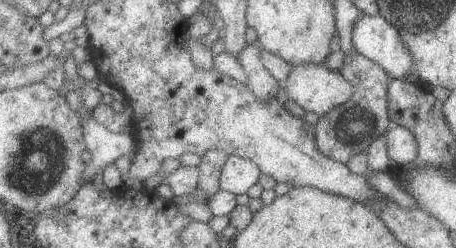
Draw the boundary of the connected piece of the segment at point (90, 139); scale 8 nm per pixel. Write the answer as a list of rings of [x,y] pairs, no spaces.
[[[95,116],[83,120],[85,126],[85,141],[93,160],[87,165],[85,172],[86,183],[92,183],[94,176],[111,163],[120,160],[122,156],[134,157],[140,152],[140,144],[136,143],[134,136],[129,132],[112,132]]]

